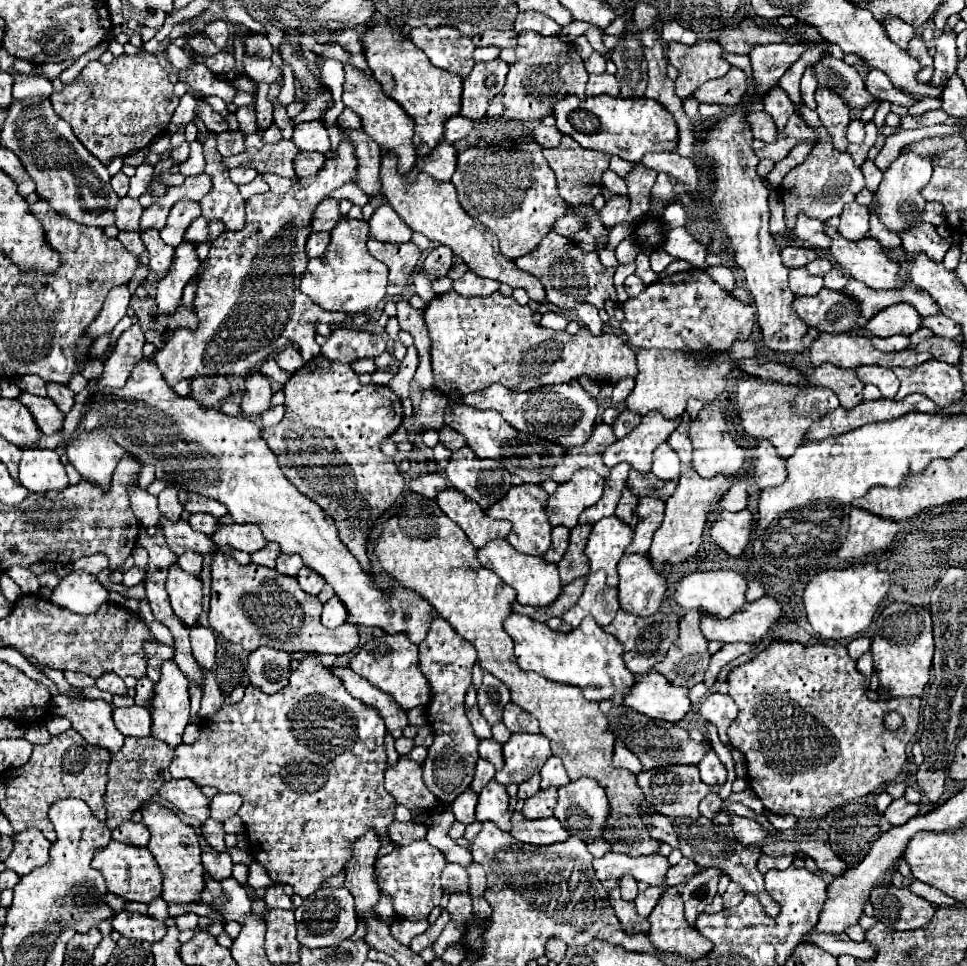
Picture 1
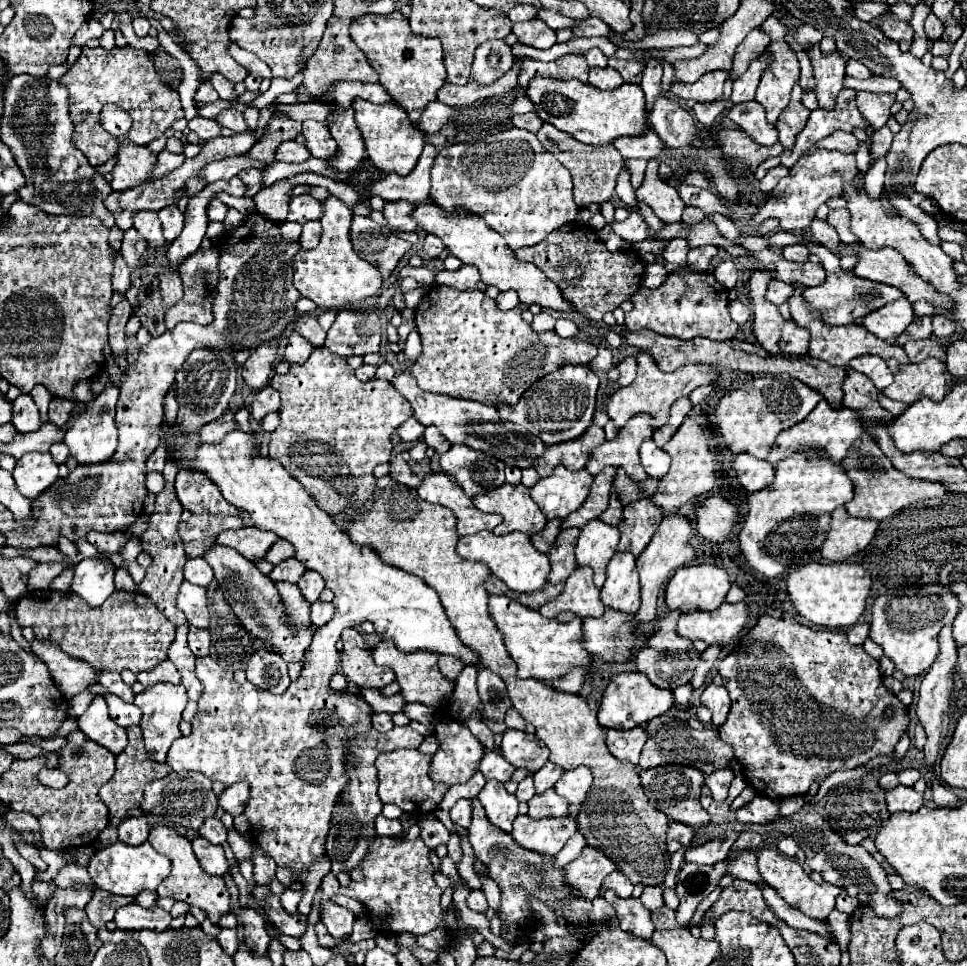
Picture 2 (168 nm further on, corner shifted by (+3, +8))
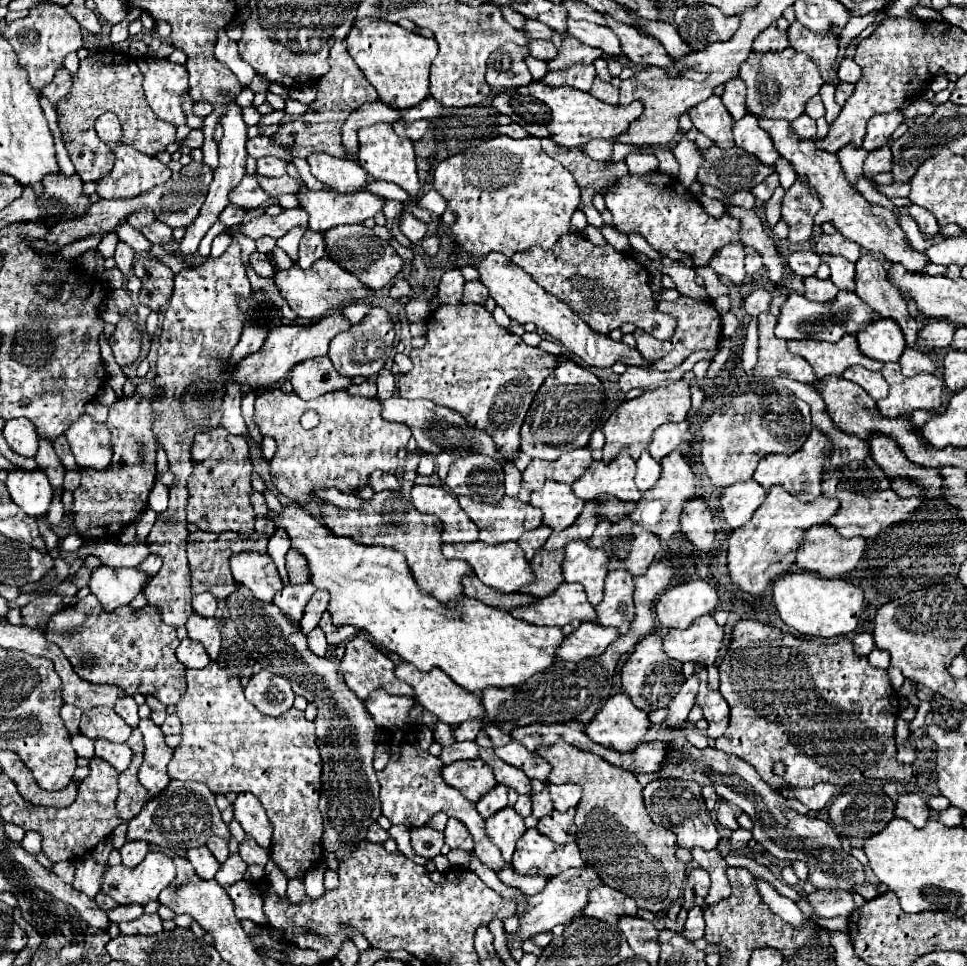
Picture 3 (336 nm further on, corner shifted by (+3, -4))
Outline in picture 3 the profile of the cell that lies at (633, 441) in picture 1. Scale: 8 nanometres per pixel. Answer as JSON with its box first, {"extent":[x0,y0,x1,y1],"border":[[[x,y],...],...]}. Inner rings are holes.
{"extent":[571,451,641,501],"border":[[[623,451],[607,467],[603,461],[593,461],[591,467],[571,487],[581,501],[593,501],[607,493],[619,501],[639,501],[641,493],[633,481],[635,461]]]}

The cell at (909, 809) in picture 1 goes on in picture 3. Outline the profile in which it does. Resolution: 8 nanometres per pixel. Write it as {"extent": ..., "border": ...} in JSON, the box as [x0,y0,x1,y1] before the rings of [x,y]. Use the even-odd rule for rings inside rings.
{"extent":[895,793,929,829],"border":[[[915,793],[899,795],[895,815],[911,821],[917,829],[921,829],[921,827],[925,827],[927,819],[929,819],[929,807],[927,807],[925,799],[919,797],[919,795],[915,795]]]}

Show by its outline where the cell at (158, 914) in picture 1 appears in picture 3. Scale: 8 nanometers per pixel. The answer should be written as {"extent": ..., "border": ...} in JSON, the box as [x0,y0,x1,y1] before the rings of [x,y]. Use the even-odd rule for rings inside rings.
{"extent":[107,905,143,923],"border":[[[117,905],[115,909],[111,909],[107,913],[109,921],[113,923],[121,923],[121,921],[133,921],[137,917],[143,915],[143,907],[141,905]]]}

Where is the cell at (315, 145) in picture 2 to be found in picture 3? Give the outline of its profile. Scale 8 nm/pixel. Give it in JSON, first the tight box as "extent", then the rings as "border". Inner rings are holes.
{"extent":[307,153,369,193],"border":[[[313,153],[307,157],[307,161],[313,177],[335,193],[359,193],[365,189],[365,185],[369,185],[369,175],[355,161],[337,159],[327,153]]]}

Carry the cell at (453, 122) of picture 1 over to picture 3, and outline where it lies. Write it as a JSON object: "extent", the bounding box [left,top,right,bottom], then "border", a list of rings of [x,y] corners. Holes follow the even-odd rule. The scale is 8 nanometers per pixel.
{"extent":[391,119,429,141],"border":[[[425,119],[413,121],[413,123],[395,121],[395,123],[391,123],[391,127],[393,127],[393,131],[395,131],[397,135],[403,135],[403,137],[407,137],[407,139],[411,139],[411,141],[417,141],[417,139],[423,137],[423,133],[429,131],[429,121],[425,121]]]}

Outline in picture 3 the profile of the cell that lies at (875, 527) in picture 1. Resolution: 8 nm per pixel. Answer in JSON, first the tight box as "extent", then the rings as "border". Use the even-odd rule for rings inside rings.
{"extent":[797,527,865,579],"border":[[[811,527],[797,549],[799,569],[817,573],[825,579],[837,579],[855,569],[865,551],[865,539],[843,539],[831,527]]]}

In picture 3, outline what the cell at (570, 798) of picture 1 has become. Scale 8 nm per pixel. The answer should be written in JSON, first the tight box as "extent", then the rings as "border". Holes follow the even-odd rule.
{"extent":[549,783,581,811],"border":[[[573,783],[549,785],[549,797],[551,797],[557,811],[567,811],[567,809],[571,809],[571,807],[575,807],[579,803],[581,787],[573,785]]]}

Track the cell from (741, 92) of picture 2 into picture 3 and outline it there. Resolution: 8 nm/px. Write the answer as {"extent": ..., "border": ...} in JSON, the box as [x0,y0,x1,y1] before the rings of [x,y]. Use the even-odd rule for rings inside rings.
{"extent":[721,77,747,121],"border":[[[735,77],[733,81],[727,81],[725,91],[721,95],[721,101],[723,101],[723,105],[727,107],[727,111],[731,113],[731,117],[735,121],[741,119],[747,113],[747,107],[745,107],[745,83],[739,77]]]}

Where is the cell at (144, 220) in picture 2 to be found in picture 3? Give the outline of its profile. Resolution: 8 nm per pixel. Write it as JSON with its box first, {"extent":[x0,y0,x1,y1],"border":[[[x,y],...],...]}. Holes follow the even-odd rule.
{"extent":[129,209,155,231],"border":[[[135,209],[131,215],[129,215],[129,225],[135,227],[137,231],[141,231],[145,225],[151,225],[155,221],[153,217],[153,209]]]}

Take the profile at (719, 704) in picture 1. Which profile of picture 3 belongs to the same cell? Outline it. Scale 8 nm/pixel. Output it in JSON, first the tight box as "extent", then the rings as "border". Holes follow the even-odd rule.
{"extent":[694,665,729,739],"border":[[[696,665],[694,674],[701,681],[697,697],[695,697],[695,705],[701,707],[703,717],[709,723],[707,737],[717,739],[717,737],[721,737],[725,733],[725,729],[729,725],[729,705],[727,705],[727,701],[723,699],[723,695],[719,691],[709,687],[707,669],[704,665]]]}

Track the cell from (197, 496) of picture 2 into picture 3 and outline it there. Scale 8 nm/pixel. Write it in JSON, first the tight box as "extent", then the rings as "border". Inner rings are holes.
{"extent":[187,427,255,533],"border":[[[217,427],[217,429],[209,429],[205,433],[197,433],[194,437],[192,449],[191,449],[193,465],[193,473],[187,481],[187,489],[189,489],[189,499],[187,499],[187,521],[197,525],[201,531],[213,531],[213,533],[225,533],[225,531],[235,531],[235,533],[253,533],[253,525],[255,525],[255,513],[253,513],[253,505],[251,505],[251,471],[253,471],[253,465],[251,465],[251,453],[249,453],[249,445],[247,445],[247,439],[245,437],[235,437],[231,433],[227,433],[225,429]]]}

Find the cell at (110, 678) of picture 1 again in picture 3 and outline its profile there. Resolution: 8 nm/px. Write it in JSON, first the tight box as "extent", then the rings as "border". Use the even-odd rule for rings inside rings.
{"extent":[115,697,139,729],"border":[[[121,697],[115,705],[115,713],[131,727],[135,729],[139,725],[139,715],[137,715],[137,703],[133,701],[133,697]]]}

